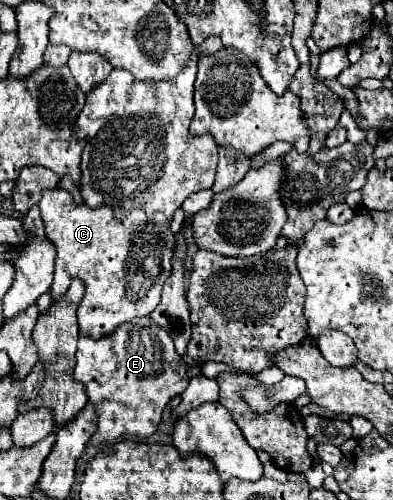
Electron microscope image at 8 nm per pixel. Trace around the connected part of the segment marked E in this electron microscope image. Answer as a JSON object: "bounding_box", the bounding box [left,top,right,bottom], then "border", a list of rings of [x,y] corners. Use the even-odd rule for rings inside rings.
{"bounding_box":[73,317,189,445],"border":[[[149,317],[131,319],[117,327],[113,335],[97,341],[81,337],[73,377],[87,387],[89,403],[95,407],[97,431],[89,441],[91,445],[111,443],[125,435],[151,437],[169,399],[181,395],[189,385],[187,363],[177,355],[173,339]]]}

